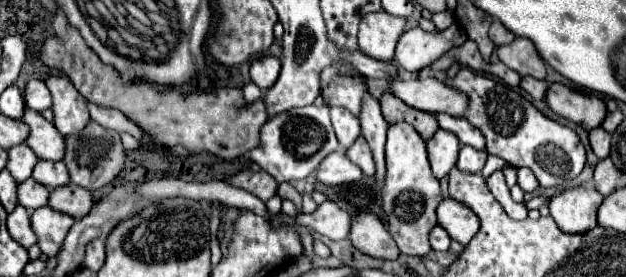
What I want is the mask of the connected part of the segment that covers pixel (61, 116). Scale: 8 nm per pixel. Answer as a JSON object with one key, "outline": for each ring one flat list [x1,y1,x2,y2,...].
{"outline":[[49,77,47,87,53,95,53,111,55,111,55,127,61,135,73,135,85,129,91,121,85,97,73,87,67,77]]}

